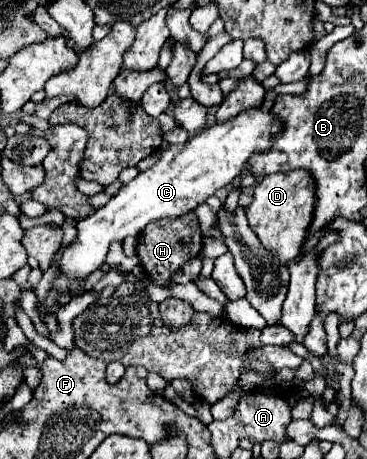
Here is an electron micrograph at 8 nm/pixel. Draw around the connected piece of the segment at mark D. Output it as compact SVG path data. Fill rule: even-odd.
M305 169L267 175L261 183L255 185L253 201L249 207L245 207L251 229L255 231L263 247L267 247L267 251L275 251L275 257L281 265L291 263L291 259L299 255L307 227L313 219L311 207L315 205L315 185L311 181L313 179Z

